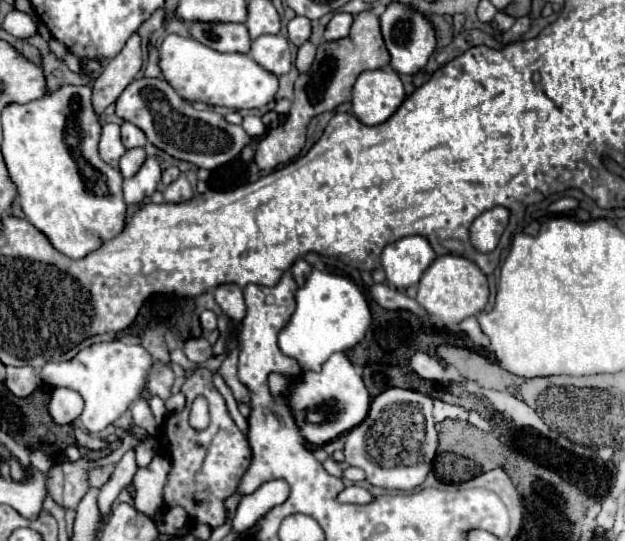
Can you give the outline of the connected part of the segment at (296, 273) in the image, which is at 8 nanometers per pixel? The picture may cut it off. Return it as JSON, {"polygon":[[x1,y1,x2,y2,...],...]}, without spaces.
{"polygon":[[297,259,293,263,291,273,293,273,293,277,295,277,295,281,297,281,299,287,301,287,301,283,305,283,305,275,309,275,309,271,311,271,311,265,305,259]]}

